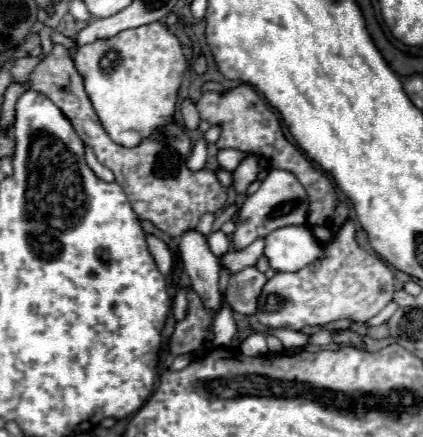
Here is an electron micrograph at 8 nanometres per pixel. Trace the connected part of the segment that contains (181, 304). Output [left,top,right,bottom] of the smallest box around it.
[172,289,188,321]

